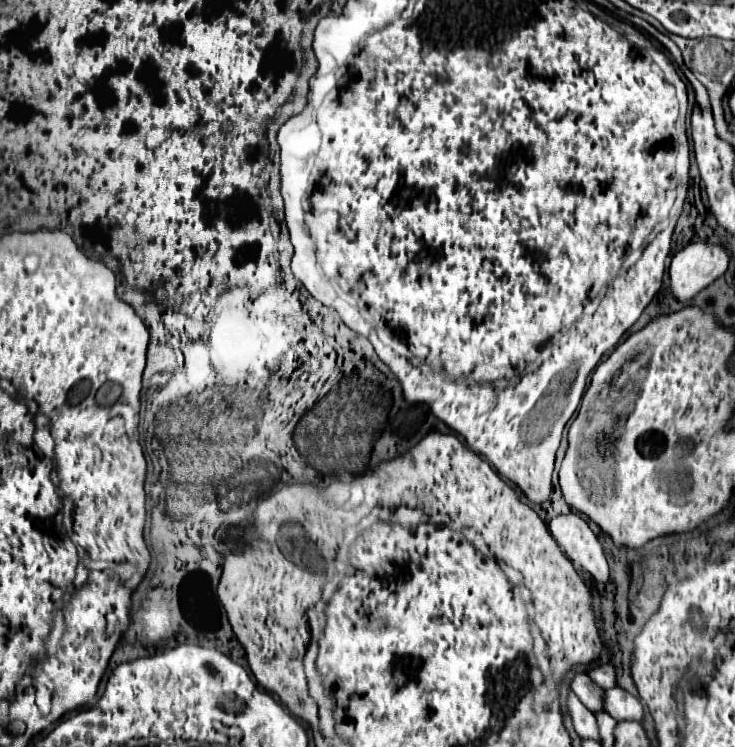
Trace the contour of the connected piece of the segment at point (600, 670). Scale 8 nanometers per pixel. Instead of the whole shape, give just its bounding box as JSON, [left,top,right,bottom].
[589,665,617,689]

